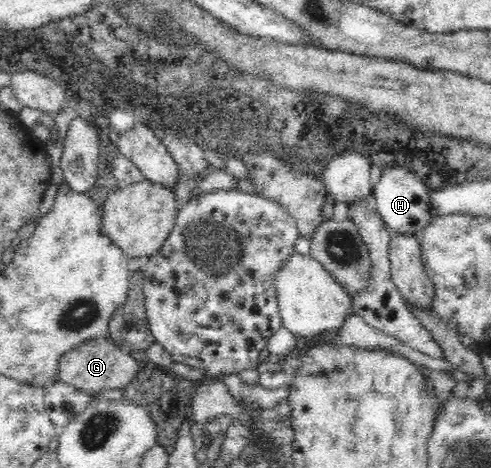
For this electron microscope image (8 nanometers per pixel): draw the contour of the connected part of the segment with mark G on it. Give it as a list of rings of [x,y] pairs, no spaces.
[[[108,337],[89,340],[74,349],[65,351],[57,363],[55,381],[75,387],[84,393],[96,393],[101,389],[123,389],[134,379],[138,367],[129,353],[120,350]]]

